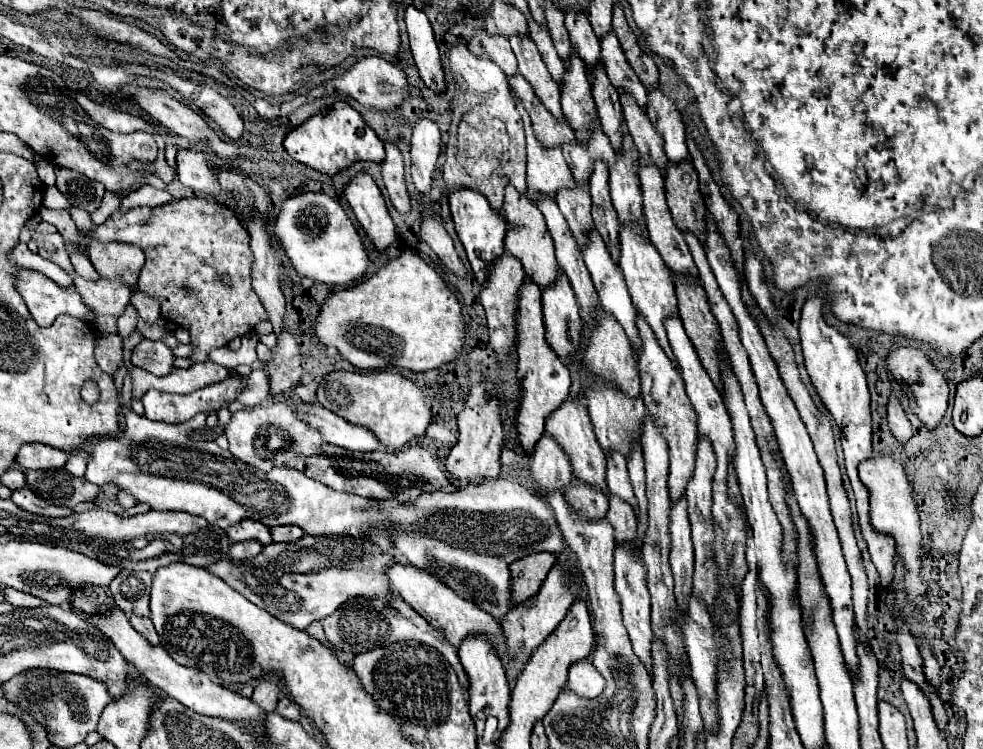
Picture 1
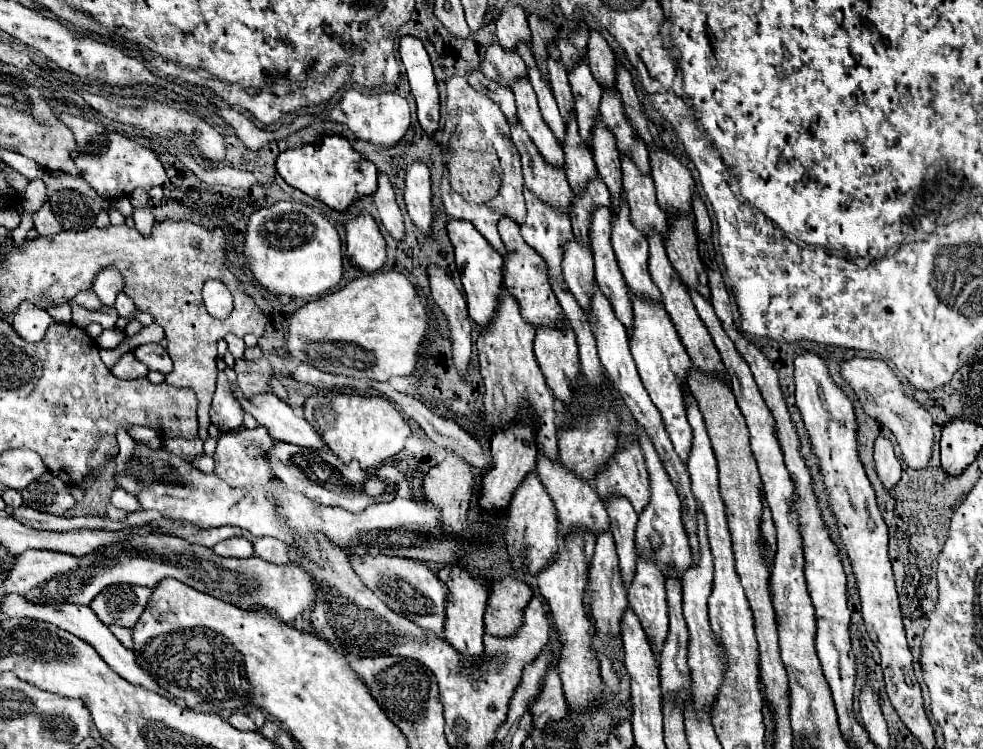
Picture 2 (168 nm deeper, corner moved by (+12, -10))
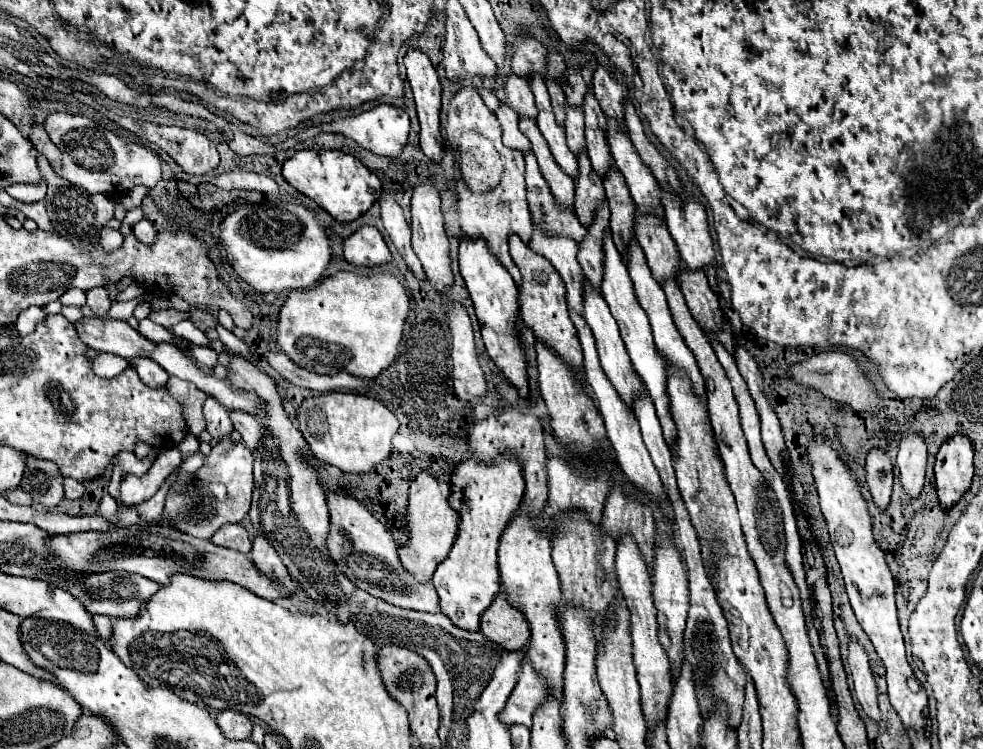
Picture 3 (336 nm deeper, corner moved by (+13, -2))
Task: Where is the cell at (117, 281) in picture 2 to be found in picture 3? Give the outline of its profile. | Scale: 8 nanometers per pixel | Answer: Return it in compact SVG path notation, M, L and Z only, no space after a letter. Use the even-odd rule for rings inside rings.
M98 286L98 288L92 288L88 290L88 306L94 310L96 316L104 318L110 310L110 298L108 298L108 292L104 290L104 286Z

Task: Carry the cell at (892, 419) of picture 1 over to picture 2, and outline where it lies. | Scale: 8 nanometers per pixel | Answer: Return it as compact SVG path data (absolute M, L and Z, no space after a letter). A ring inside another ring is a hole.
M883 434L875 440L875 468L885 488L895 486L901 478L901 462L895 456L891 440Z

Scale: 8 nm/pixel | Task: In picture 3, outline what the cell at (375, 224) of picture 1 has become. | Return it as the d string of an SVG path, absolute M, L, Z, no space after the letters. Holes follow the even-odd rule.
M362 226L356 234L344 240L344 258L354 266L380 266L392 260L382 234L374 226Z

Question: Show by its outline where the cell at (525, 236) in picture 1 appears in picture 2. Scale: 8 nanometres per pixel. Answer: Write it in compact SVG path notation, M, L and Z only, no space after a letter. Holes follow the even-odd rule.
M503 216L499 220L499 234L507 248L507 256L505 256L505 264L503 264L503 284L517 298L517 302L521 306L521 316L527 322L531 322L533 326L561 324L565 320L565 316L559 310L559 302L549 286L547 264L543 262L543 258L531 246L527 246L527 242L523 242L523 236L519 234L519 224L515 220Z

